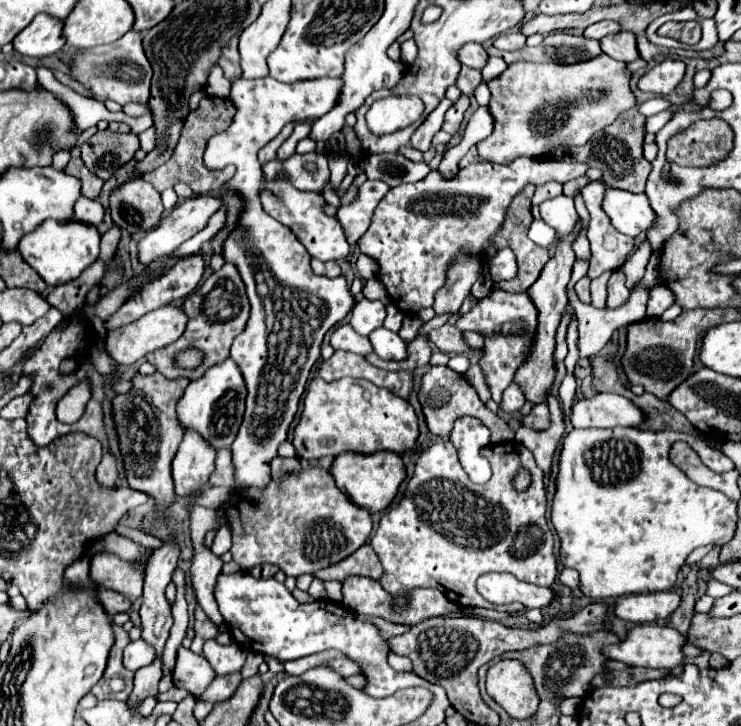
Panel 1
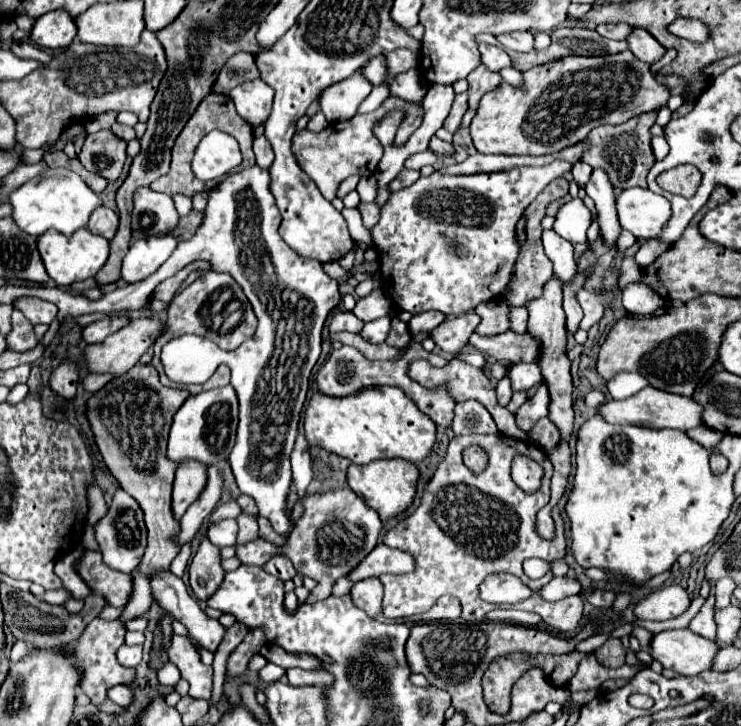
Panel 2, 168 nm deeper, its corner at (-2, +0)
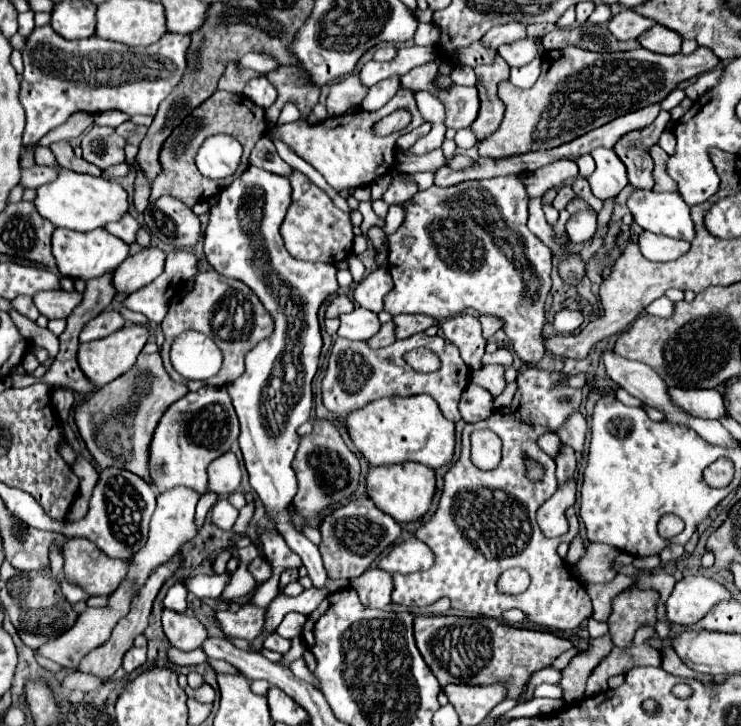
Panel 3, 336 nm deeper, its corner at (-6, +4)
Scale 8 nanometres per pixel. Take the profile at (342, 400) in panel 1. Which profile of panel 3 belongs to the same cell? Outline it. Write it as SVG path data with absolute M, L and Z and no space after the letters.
M427 394L371 401L367 407L347 415L345 427L353 445L369 465L419 461L437 469L451 461L455 449L455 425L443 417L439 405Z

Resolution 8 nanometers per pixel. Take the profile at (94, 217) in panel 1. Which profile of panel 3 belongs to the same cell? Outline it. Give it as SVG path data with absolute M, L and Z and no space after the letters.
M127 213L127 215L123 215L123 219L119 219L119 221L115 221L115 223L107 223L105 229L107 229L111 235L123 239L127 245L131 245L131 243L135 241L135 233L139 231L139 223Z

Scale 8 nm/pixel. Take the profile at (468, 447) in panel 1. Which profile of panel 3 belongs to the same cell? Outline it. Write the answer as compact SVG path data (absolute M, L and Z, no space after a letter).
M471 383L463 391L461 401L459 401L459 413L461 413L461 419L465 423L475 423L475 421L481 421L481 419L489 419L493 409L495 409L493 397L487 389Z

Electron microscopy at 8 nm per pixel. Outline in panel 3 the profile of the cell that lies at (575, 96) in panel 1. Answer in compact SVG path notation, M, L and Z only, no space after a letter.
M565 47L561 51L545 53L541 59L541 77L531 89L517 89L509 81L499 83L497 97L505 105L505 115L503 115L499 129L479 143L479 155L499 159L499 157L509 157L509 155L559 147L563 143L577 139L579 135L591 129L597 129L613 121L615 117L643 109L651 103L661 103L679 83L699 77L707 71L713 71L717 65L719 65L719 59L711 55L711 51L705 47L699 47L691 55L679 55L679 53L659 55L647 49L635 49L635 51L625 51L625 53L593 53L593 51L585 51L579 47Z

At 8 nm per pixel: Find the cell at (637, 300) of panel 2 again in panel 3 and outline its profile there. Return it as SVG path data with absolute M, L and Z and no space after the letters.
M659 297L645 307L645 313L655 315L655 317L667 317L673 313L673 303L667 297Z

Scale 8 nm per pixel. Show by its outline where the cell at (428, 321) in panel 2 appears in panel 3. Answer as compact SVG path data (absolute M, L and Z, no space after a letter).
M395 315L393 321L397 325L397 339L407 339L433 325L439 325L439 321L431 319L431 315Z

